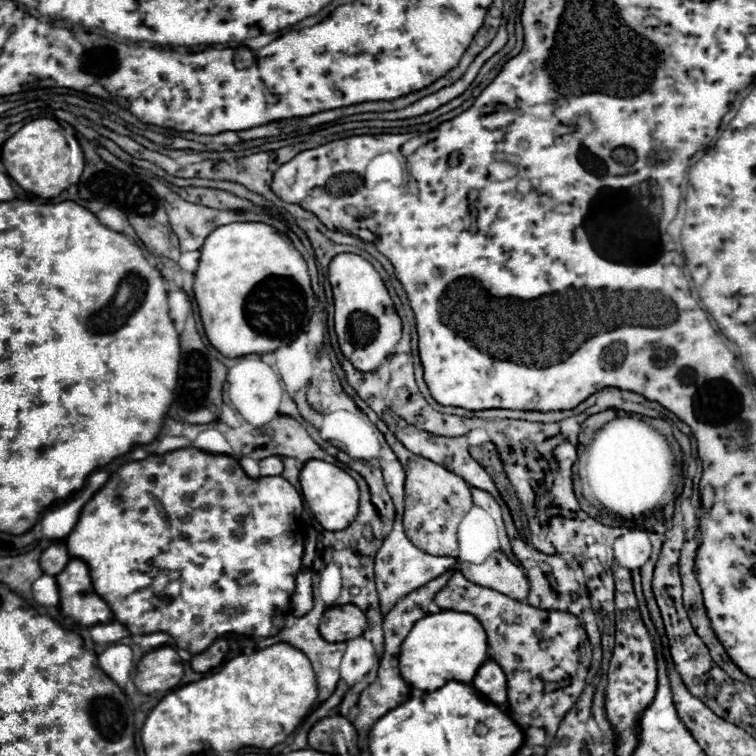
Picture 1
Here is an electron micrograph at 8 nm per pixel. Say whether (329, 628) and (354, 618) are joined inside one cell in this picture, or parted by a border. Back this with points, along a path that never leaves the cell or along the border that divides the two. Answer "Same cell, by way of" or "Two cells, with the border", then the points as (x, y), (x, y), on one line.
Same cell, by way of (341, 618)

